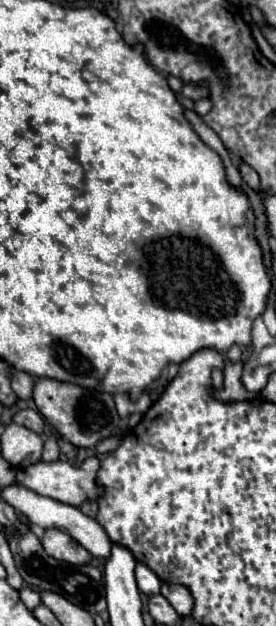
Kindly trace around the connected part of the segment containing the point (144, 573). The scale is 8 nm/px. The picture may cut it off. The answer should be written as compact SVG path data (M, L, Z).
M137 563L135 577L137 577L137 587L139 587L141 593L145 593L145 595L159 593L159 589L161 589L161 579L159 579L147 565Z

